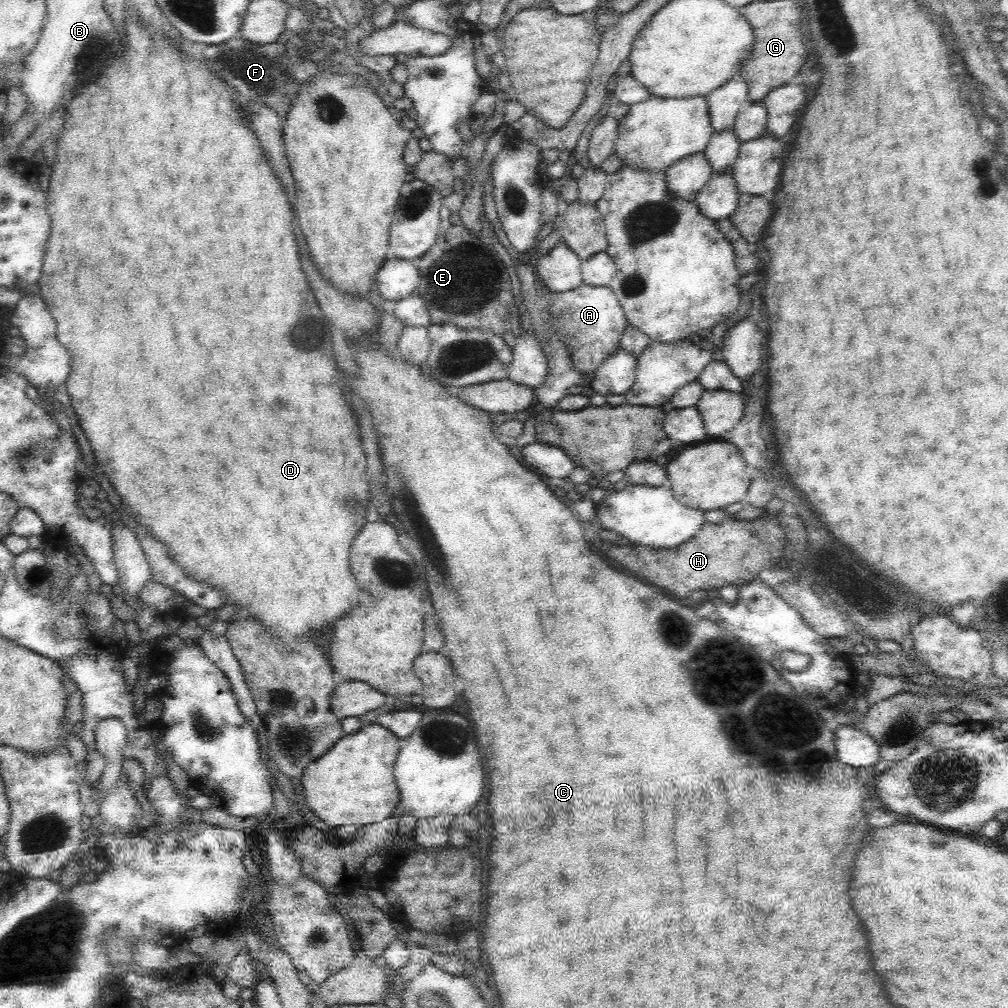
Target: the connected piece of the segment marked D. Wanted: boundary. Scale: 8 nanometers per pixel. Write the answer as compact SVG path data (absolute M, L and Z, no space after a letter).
M128 9L126 11L126 46L124 46L124 50L116 56L116 60L112 60L112 64L108 64L104 68L104 72L96 80L96 84L88 84L88 86L80 88L80 92L76 92L76 96L70 100L66 122L64 122L64 128L60 132L58 156L56 156L56 162L52 166L52 178L50 178L50 188L48 188L46 208L48 208L48 214L52 218L52 230L50 230L50 238L48 238L48 244L46 244L44 268L42 268L42 276L40 276L38 284L40 284L40 294L42 294L48 310L52 312L52 316L54 316L54 320L58 324L58 328L56 328L58 340L60 340L62 346L68 348L68 352L72 356L72 372L70 372L68 382L65 384L65 389L68 390L72 400L72 412L78 416L78 422L80 422L82 430L86 432L87 440L90 440L90 446L92 446L94 456L96 456L96 464L108 476L110 484L120 494L122 502L128 504L128 508L132 512L128 516L128 522L132 525L144 525L156 539L168 547L168 551L172 553L172 558L176 559L176 563L190 577L204 581L212 585L212 587L224 591L229 605L240 606L241 614L260 620L260 622L264 623L264 627L274 631L276 637L284 645L287 645L288 643L296 642L296 638L308 634L310 630L316 630L318 620L320 620L320 628L336 622L340 616L350 612L358 602L356 577L350 574L351 568L348 566L348 556L350 556L348 550L352 546L354 536L358 534L358 530L362 530L362 526L367 521L366 506L370 502L370 482L368 482L368 476L364 476L364 472L366 472L366 456L364 456L364 450L362 450L358 422L352 416L352 410L348 408L348 396L344 394L344 390L346 390L344 388L344 372L338 372L338 366L336 366L336 360L334 360L331 324L322 314L322 309L318 308L318 301L312 294L312 289L308 286L308 280L304 278L304 272L302 272L302 266L300 266L300 250L298 250L296 236L292 232L292 228L294 228L294 224L292 224L294 212L292 212L292 204L288 200L290 194L286 194L280 179L276 177L276 173L272 170L272 165L268 163L256 134L242 120L240 110L238 110L238 106L240 106L238 104L239 96L234 96L237 92L234 92L229 84L225 83L219 76L216 76L210 68L206 68L202 60L196 60L194 56L188 56L186 52L182 52L180 50L181 42L180 40L166 40L166 38L154 40L152 34L146 30L146 27L140 21L136 9Z

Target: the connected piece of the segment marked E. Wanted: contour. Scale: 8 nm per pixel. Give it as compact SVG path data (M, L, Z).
M450 224L446 230L440 231L434 246L415 261L420 272L420 282L415 293L426 301L432 323L490 330L500 336L510 331L508 311L515 299L510 290L508 270L498 262L500 258L496 252L486 246L486 242L480 242L476 236L472 236L464 225Z

